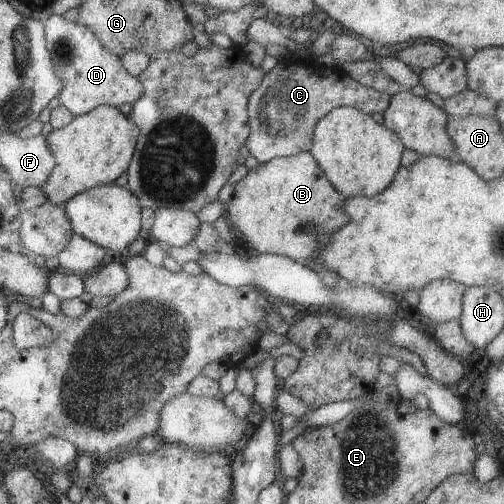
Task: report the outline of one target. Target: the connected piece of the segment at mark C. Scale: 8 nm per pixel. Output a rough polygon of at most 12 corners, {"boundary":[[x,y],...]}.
{"boundary":[[307,61],[263,73],[247,103],[259,164],[309,151],[333,107],[383,112],[390,95]]}

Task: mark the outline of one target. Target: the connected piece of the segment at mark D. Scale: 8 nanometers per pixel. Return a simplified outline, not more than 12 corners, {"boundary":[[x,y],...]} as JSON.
{"boundary":[[43,23],[57,98],[73,116],[142,95],[90,28]]}

